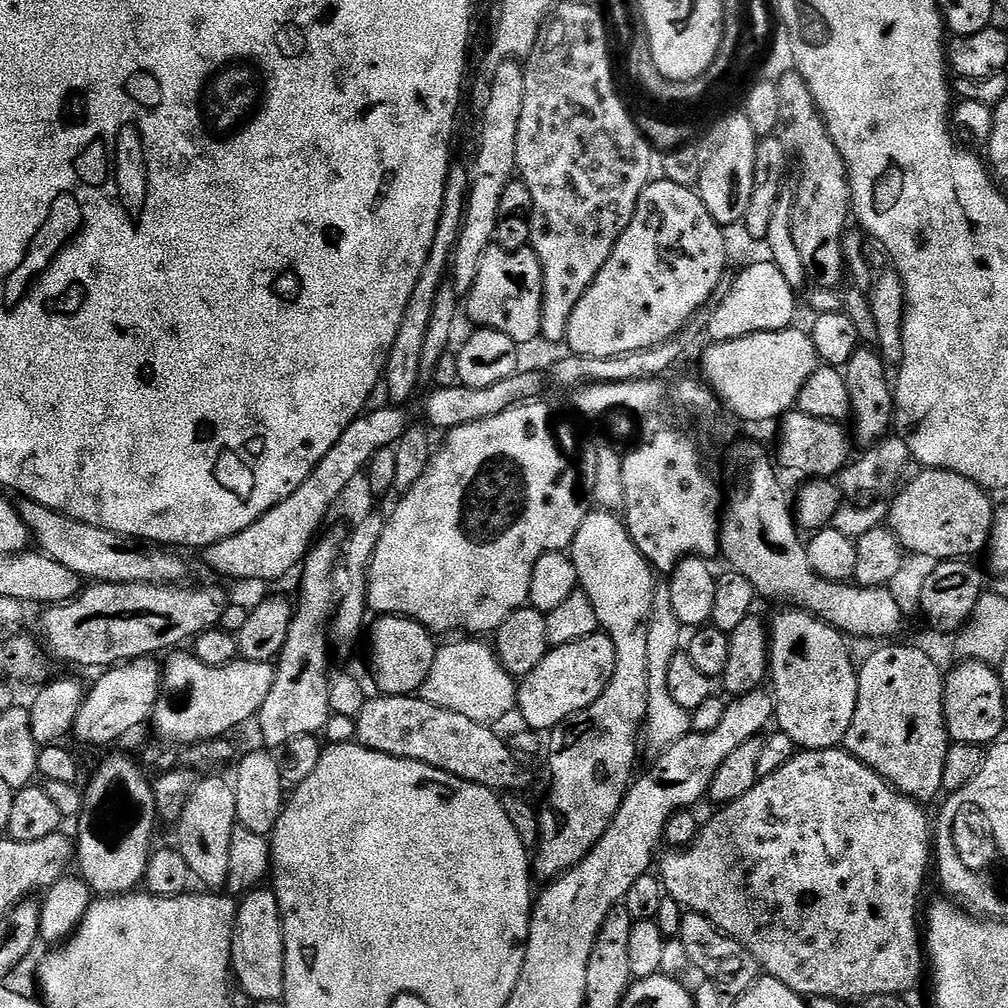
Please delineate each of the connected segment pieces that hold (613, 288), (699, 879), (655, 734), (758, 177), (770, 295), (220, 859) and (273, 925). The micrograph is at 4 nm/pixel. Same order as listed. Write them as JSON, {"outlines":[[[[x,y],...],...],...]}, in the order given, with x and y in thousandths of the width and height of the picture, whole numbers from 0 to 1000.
{"outlines":[[[[658,177],[648,178],[641,185],[641,188],[637,188],[637,192],[633,196],[633,204],[629,208],[629,216],[625,220],[625,224],[621,224],[621,232],[617,232],[617,236],[613,236],[613,244],[609,244],[605,256],[601,256],[601,264],[597,264],[593,276],[589,276],[585,288],[581,288],[581,292],[577,292],[577,300],[573,300],[573,304],[569,304],[569,312],[565,312],[565,323],[562,338],[563,348],[568,353],[580,353],[581,355],[609,355],[613,351],[641,347],[666,337],[672,329],[679,326],[680,321],[690,313],[691,308],[699,305],[703,301],[702,297],[709,292],[710,285],[713,284],[714,277],[717,276],[718,269],[722,266],[722,242],[718,239],[718,234],[720,234],[719,227],[715,226],[712,220],[708,220],[708,216],[704,216],[704,208],[700,208],[700,200],[696,200],[694,191],[689,186],[682,187]]],[[[831,741],[831,742],[820,742],[820,743],[819,743],[819,744],[808,744],[808,745],[807,745],[807,746],[803,746],[803,745],[801,745],[801,744],[798,744],[798,745],[795,745],[795,746],[794,746],[794,747],[793,747],[793,748],[791,748],[791,750],[789,750],[789,752],[788,752],[788,753],[786,753],[786,754],[785,754],[785,755],[784,755],[784,756],[782,756],[782,757],[781,757],[781,758],[780,758],[780,760],[778,760],[778,761],[777,761],[777,762],[776,762],[776,764],[772,764],[772,768],[764,768],[764,772],[754,772],[754,773],[753,773],[753,774],[751,774],[751,776],[750,776],[750,778],[749,778],[749,779],[748,779],[748,780],[747,780],[747,781],[746,781],[746,782],[745,782],[745,783],[744,783],[744,784],[743,784],[743,786],[741,786],[741,787],[740,787],[740,788],[736,788],[736,792],[732,792],[732,793],[731,793],[731,794],[730,794],[730,795],[729,795],[729,796],[727,796],[727,797],[726,797],[726,798],[719,798],[719,799],[717,799],[717,801],[715,801],[715,802],[714,802],[714,803],[713,803],[713,805],[711,805],[711,806],[714,806],[714,807],[712,807],[712,808],[711,808],[711,810],[710,810],[710,811],[708,811],[708,812],[707,812],[707,813],[706,813],[706,814],[704,814],[704,815],[703,815],[703,817],[701,817],[701,816],[699,816],[699,817],[698,817],[698,818],[697,818],[697,820],[695,820],[695,823],[694,823],[694,826],[692,826],[692,828],[690,828],[690,833],[689,833],[689,835],[688,835],[688,836],[688,836],[688,837],[684,837],[684,838],[683,838],[683,840],[682,840],[682,841],[680,841],[680,842],[678,842],[678,843],[667,843],[667,846],[665,846],[665,847],[664,847],[664,849],[663,849],[663,850],[661,850],[661,851],[660,851],[660,853],[659,853],[659,854],[657,854],[657,855],[656,855],[656,857],[655,857],[655,862],[653,862],[653,868],[654,868],[654,871],[655,871],[655,876],[656,876],[656,877],[658,877],[658,878],[659,878],[659,884],[660,884],[660,886],[662,886],[662,888],[663,888],[663,889],[664,889],[664,890],[666,890],[666,892],[667,892],[667,889],[668,889],[668,891],[669,891],[669,892],[671,892],[671,893],[672,893],[672,895],[673,895],[673,896],[675,896],[675,897],[676,897],[676,899],[677,899],[677,900],[676,900],[676,902],[679,902],[679,903],[682,903],[682,904],[684,904],[684,905],[691,905],[691,906],[692,906],[692,907],[696,907],[696,908],[697,908],[697,909],[699,909],[699,910],[700,910],[700,911],[701,911],[701,912],[702,912],[702,913],[703,913],[703,915],[704,915],[704,916],[706,916],[706,918],[708,918],[708,919],[709,919],[709,920],[710,920],[710,921],[713,921],[713,922],[714,922],[714,924],[715,924],[715,925],[718,925],[718,926],[720,926],[720,928],[722,928],[722,929],[723,929],[723,930],[724,930],[724,931],[728,931],[728,932],[729,932],[729,933],[730,933],[730,934],[732,934],[732,935],[733,935],[733,936],[734,936],[734,938],[735,938],[735,938],[736,938],[736,939],[738,939],[738,940],[739,940],[739,941],[740,941],[740,943],[742,943],[742,944],[743,944],[743,945],[744,945],[744,946],[745,946],[745,947],[746,947],[746,949],[748,949],[748,951],[750,951],[750,953],[752,953],[752,954],[753,954],[753,956],[754,956],[754,959],[755,959],[755,961],[757,961],[757,963],[758,963],[758,964],[759,964],[759,965],[761,965],[761,967],[763,967],[763,968],[767,968],[767,970],[768,970],[768,971],[769,971],[769,972],[771,972],[771,973],[772,973],[772,974],[776,974],[776,975],[777,975],[777,976],[779,976],[779,977],[780,977],[780,978],[784,978],[784,982],[788,982],[788,983],[789,983],[789,984],[791,984],[791,986],[792,986],[792,987],[794,987],[794,988],[797,988],[797,989],[799,989],[799,990],[805,990],[805,988],[814,988],[814,990],[815,990],[815,991],[817,991],[817,992],[850,992],[850,994],[856,994],[856,993],[858,993],[858,992],[860,992],[860,991],[861,991],[861,989],[863,989],[863,988],[893,988],[893,987],[894,987],[894,986],[898,986],[898,985],[897,985],[897,984],[901,984],[901,983],[903,983],[903,982],[904,982],[904,980],[905,980],[905,979],[907,979],[907,978],[908,978],[908,976],[909,976],[909,975],[911,975],[911,974],[912,974],[912,972],[913,972],[913,967],[915,967],[915,966],[916,966],[916,964],[917,964],[917,967],[918,967],[918,964],[919,964],[919,940],[918,940],[918,938],[917,938],[917,937],[916,937],[916,936],[915,936],[915,897],[914,897],[914,901],[913,901],[913,888],[915,888],[915,887],[916,887],[916,885],[917,885],[917,872],[919,872],[919,871],[920,871],[920,869],[921,869],[921,861],[922,861],[922,865],[923,865],[923,858],[924,858],[924,857],[925,857],[925,856],[926,856],[926,853],[927,853],[927,821],[926,821],[926,818],[925,818],[925,817],[924,817],[924,816],[923,816],[923,813],[922,813],[922,817],[921,817],[921,810],[920,810],[920,808],[919,808],[919,807],[917,807],[917,806],[916,806],[916,804],[915,804],[915,803],[913,803],[913,802],[916,802],[916,801],[914,801],[914,799],[913,799],[913,798],[912,798],[912,797],[910,797],[910,795],[907,795],[907,794],[905,794],[905,793],[904,793],[904,792],[903,792],[903,791],[902,791],[902,790],[897,790],[897,789],[896,789],[896,788],[895,788],[895,787],[894,787],[894,786],[891,786],[891,785],[889,785],[889,783],[888,783],[888,782],[886,782],[886,781],[885,781],[885,779],[884,779],[884,778],[881,778],[881,777],[879,777],[879,775],[878,775],[878,774],[877,774],[877,773],[876,773],[876,772],[875,772],[875,771],[873,771],[873,769],[872,769],[872,768],[871,768],[871,767],[869,767],[869,766],[868,766],[868,765],[867,765],[867,764],[863,764],[863,760],[859,760],[859,759],[858,759],[858,758],[857,758],[857,757],[855,757],[855,755],[854,755],[854,754],[852,754],[852,753],[851,753],[851,752],[847,752],[847,751],[846,751],[846,750],[845,750],[845,749],[843,749],[843,748],[842,748],[842,746],[841,746],[841,745],[839,745],[839,744],[838,744],[838,743],[837,743],[837,742],[836,742],[836,741]]],[[[662,581],[652,582],[647,598],[647,612],[643,618],[643,632],[641,633],[642,652],[645,657],[645,685],[643,686],[643,699],[641,700],[641,734],[651,741],[651,744],[658,744],[669,740],[677,732],[681,732],[687,726],[687,707],[677,704],[673,696],[665,689],[665,681],[661,681],[661,668],[665,666],[665,657],[669,657],[671,648],[676,646],[677,620],[673,613],[669,613],[665,601],[665,585]]],[[[791,70],[777,73],[769,82],[774,102],[774,126],[763,135],[753,140],[750,148],[750,164],[748,165],[748,192],[744,196],[744,204],[738,213],[737,229],[742,229],[746,238],[761,239],[764,212],[768,208],[770,197],[774,194],[776,182],[774,178],[782,167],[782,162],[791,155],[794,158],[794,184],[788,187],[789,202],[786,208],[786,231],[788,244],[792,244],[792,252],[796,252],[796,264],[800,264],[802,277],[811,287],[832,287],[839,275],[839,259],[837,257],[837,235],[843,222],[845,210],[845,188],[841,186],[841,167],[837,163],[835,153],[831,153],[831,145],[823,137],[817,117],[810,107],[808,97],[804,93],[802,83]]],[[[765,260],[759,262],[746,262],[727,282],[726,287],[715,298],[714,303],[706,306],[706,314],[702,320],[701,336],[708,341],[715,341],[721,337],[731,337],[737,333],[747,333],[750,329],[771,329],[787,324],[790,313],[790,294],[791,287],[780,280],[780,275],[776,273],[776,268]]],[[[206,768],[195,777],[193,784],[181,804],[179,816],[174,822],[179,832],[177,844],[185,851],[191,870],[203,877],[203,882],[218,883],[225,878],[228,867],[228,827],[232,827],[235,818],[233,802],[233,781],[221,774],[221,769]]],[[[259,879],[252,885],[246,886],[237,894],[234,902],[234,922],[230,925],[230,959],[229,963],[232,965],[233,975],[244,986],[248,986],[251,994],[261,994],[263,992],[276,992],[282,991],[282,916],[278,913],[278,900],[276,899],[276,891],[274,886],[267,883],[265,880]]]]}

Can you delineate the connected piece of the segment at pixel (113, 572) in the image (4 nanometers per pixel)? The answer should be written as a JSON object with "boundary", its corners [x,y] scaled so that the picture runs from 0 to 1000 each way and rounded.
{"boundary":[[[21,495],[18,503],[22,518],[26,518],[28,531],[35,543],[54,558],[62,558],[65,565],[73,565],[84,576],[101,579],[166,579],[175,581],[183,571],[183,560],[175,552],[166,552],[166,547],[142,548],[130,535],[97,522],[82,520],[50,506],[33,496]]]}

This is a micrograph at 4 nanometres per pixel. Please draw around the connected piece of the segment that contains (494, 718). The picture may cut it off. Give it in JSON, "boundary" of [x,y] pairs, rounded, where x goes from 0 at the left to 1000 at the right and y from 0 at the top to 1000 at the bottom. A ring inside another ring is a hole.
{"boundary":[[[464,633],[461,639],[444,639],[434,642],[431,661],[423,673],[423,677],[417,682],[416,691],[438,704],[450,704],[450,708],[458,708],[466,712],[466,716],[474,716],[485,720],[495,719],[495,714],[500,714],[504,709],[509,709],[512,702],[513,676],[496,659],[491,646],[480,639],[475,639],[475,634]]]}

